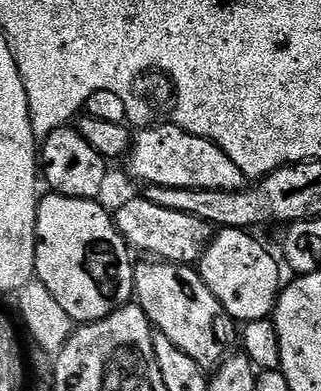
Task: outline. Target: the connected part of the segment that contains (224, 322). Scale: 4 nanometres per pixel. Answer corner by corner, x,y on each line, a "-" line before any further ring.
138,264
133,270
133,291
136,304
140,305
157,333
167,335
167,339
171,339
171,343
175,343
175,347
179,347
179,351
191,355
191,359
195,359
195,363
199,363
201,369
216,370
230,352
231,346
229,344
232,341
234,344
235,338
238,336
238,322
234,321
233,316
223,308
219,299
215,299
215,295
211,295
211,287
207,287
207,283
202,279
200,272
192,264
149,264
153,265

